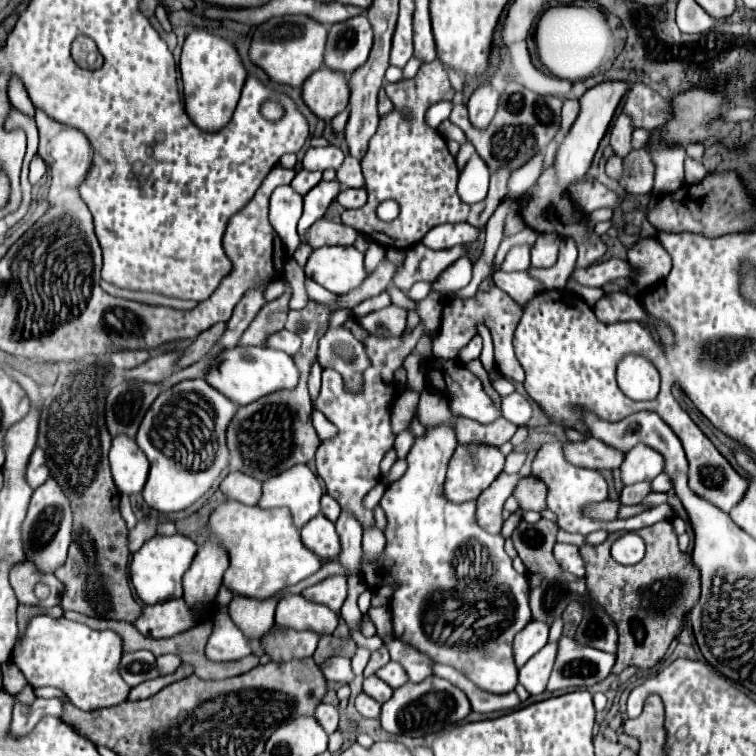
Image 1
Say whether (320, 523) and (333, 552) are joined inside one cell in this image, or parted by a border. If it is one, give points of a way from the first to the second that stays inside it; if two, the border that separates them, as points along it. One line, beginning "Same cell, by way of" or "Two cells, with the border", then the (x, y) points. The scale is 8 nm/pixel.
Same cell, by way of (334, 548)

